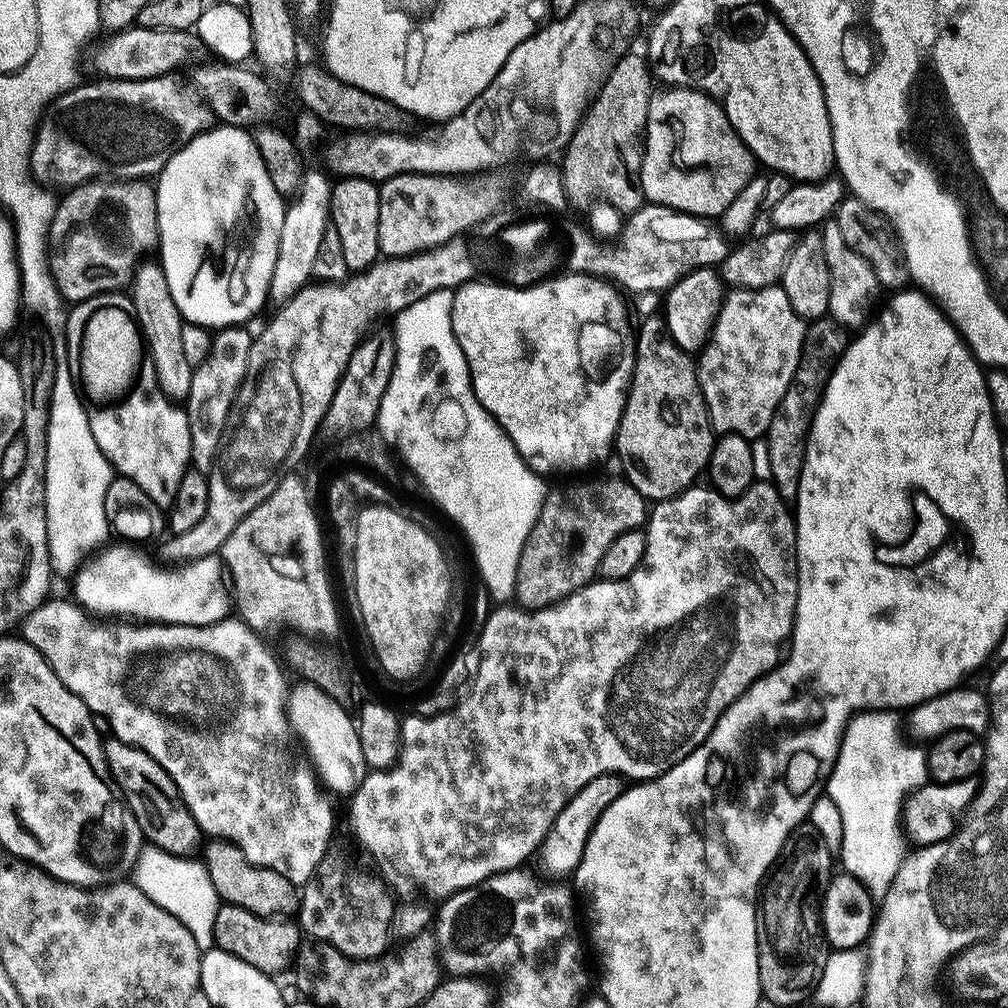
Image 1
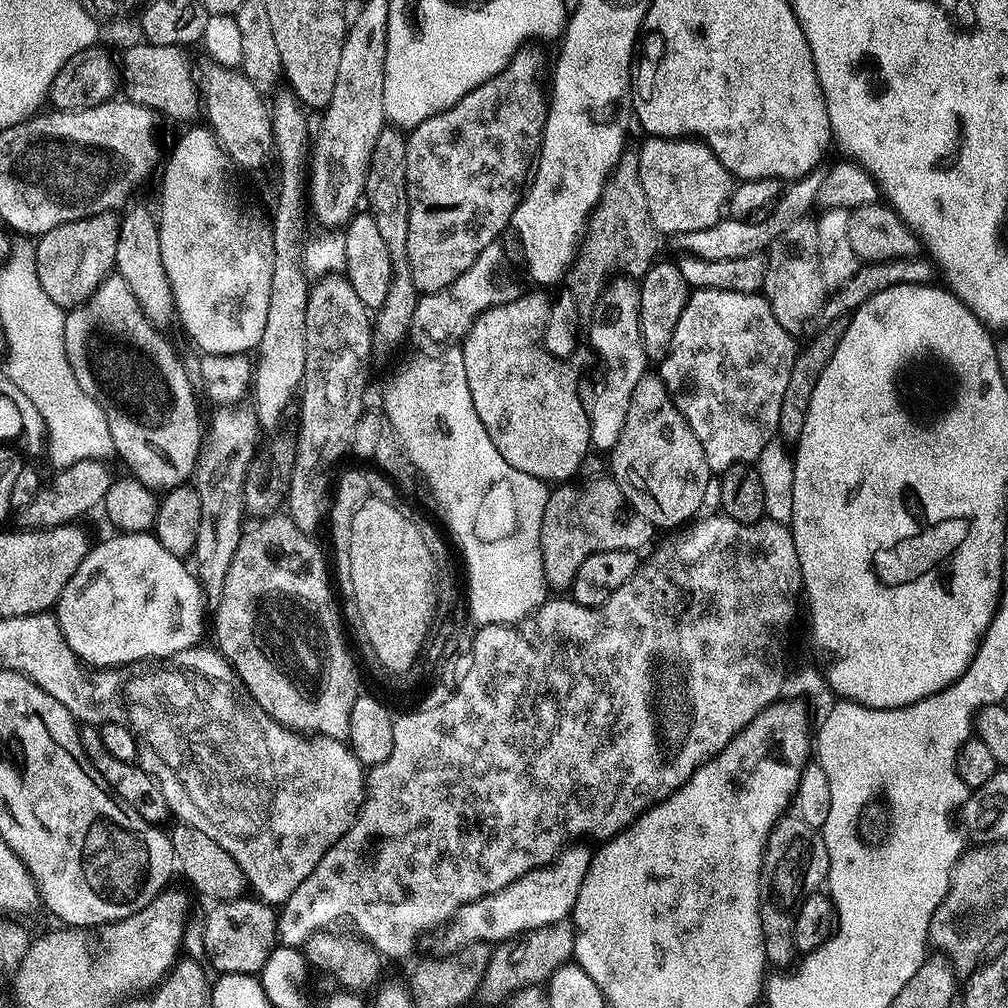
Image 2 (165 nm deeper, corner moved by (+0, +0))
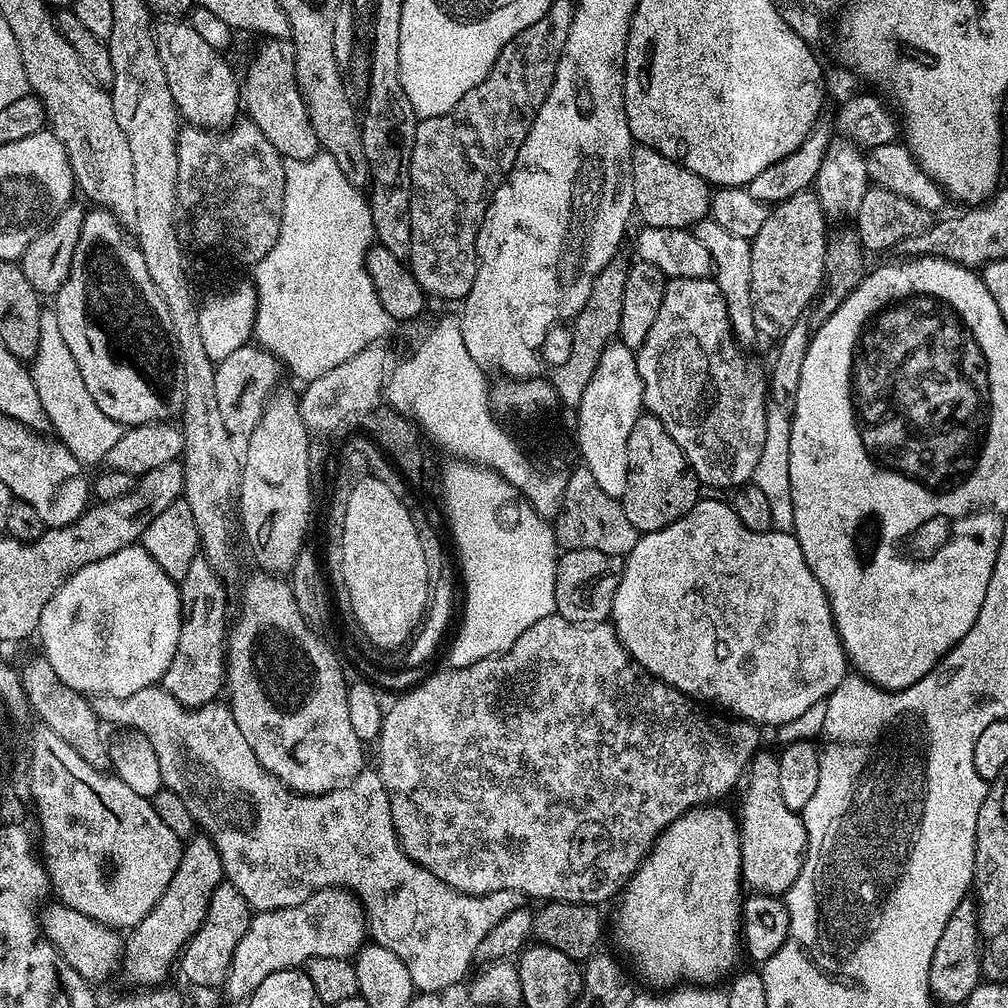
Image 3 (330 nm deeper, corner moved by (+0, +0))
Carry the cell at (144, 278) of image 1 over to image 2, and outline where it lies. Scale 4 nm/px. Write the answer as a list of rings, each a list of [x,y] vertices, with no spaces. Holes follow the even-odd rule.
[[[134,204],[123,213],[125,216],[119,217],[120,237],[115,271],[122,278],[126,278],[126,282],[130,282],[130,290],[134,290],[134,298],[138,298],[146,318],[150,318],[154,325],[165,326],[164,324],[170,323],[172,319],[177,319],[178,309],[175,294],[172,292],[172,283],[166,274],[166,266],[162,266],[160,225],[153,209],[151,212],[140,204]]]

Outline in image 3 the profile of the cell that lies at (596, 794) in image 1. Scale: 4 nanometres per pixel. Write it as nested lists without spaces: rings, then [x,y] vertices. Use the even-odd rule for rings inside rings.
[[[153,686],[138,690],[138,694],[130,694],[123,697],[123,699],[115,696],[96,696],[92,700],[92,709],[100,715],[100,719],[105,725],[116,724],[115,726],[123,726],[125,729],[135,729],[149,739],[150,745],[154,748],[154,753],[158,756],[163,787],[169,792],[178,794],[178,798],[182,798],[182,802],[186,802],[186,810],[190,810],[192,819],[196,821],[201,829],[206,830],[207,835],[214,841],[218,854],[222,858],[227,883],[236,887],[238,894],[242,894],[242,898],[246,898],[249,908],[256,912],[293,908],[302,902],[306,902],[306,898],[310,898],[316,892],[321,892],[324,888],[343,888],[351,892],[364,907],[366,928],[371,939],[382,945],[386,950],[398,954],[398,958],[402,958],[406,970],[410,970],[412,986],[417,993],[435,992],[440,994],[443,993],[443,988],[454,987],[460,978],[467,974],[468,967],[474,964],[478,942],[482,942],[482,938],[486,938],[486,934],[490,934],[490,930],[494,930],[494,926],[498,926],[498,922],[502,922],[512,912],[522,907],[521,893],[514,890],[498,890],[485,896],[468,896],[465,892],[454,890],[434,874],[430,874],[430,870],[426,870],[422,865],[413,864],[400,846],[400,838],[396,835],[396,827],[392,821],[388,791],[382,782],[379,771],[365,770],[359,772],[351,780],[332,788],[329,792],[322,792],[319,796],[305,796],[293,792],[279,778],[274,774],[270,774],[261,766],[250,746],[250,742],[246,742],[246,734],[242,734],[242,730],[238,730],[238,722],[234,722],[231,707],[227,703],[220,703],[204,704],[200,708],[185,708],[184,704],[178,702],[178,698],[171,696],[164,687]],[[266,783],[272,790],[272,794],[267,800]],[[266,802],[270,806],[266,806]]]

